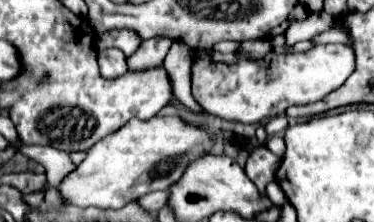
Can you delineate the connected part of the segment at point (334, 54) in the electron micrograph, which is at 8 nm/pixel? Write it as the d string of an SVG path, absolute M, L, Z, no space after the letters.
M315 45L305 53L293 55L277 55L267 53L261 61L249 61L245 55L229 55L221 61L215 59L215 51L199 51L197 59L193 61L193 97L195 101L211 115L221 119L233 119L241 123L259 123L265 117L271 119L275 115L285 113L291 105L307 105L323 99L327 93L335 91L343 81L355 71L355 53L351 47L345 45Z

